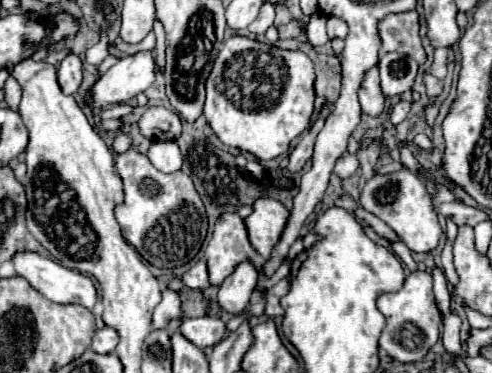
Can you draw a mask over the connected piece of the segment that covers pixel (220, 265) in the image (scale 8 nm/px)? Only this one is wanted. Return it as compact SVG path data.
M222 213L218 217L214 235L206 247L206 261L210 283L220 285L240 261L250 259L256 269L262 267L262 257L252 249L244 221L238 213Z

